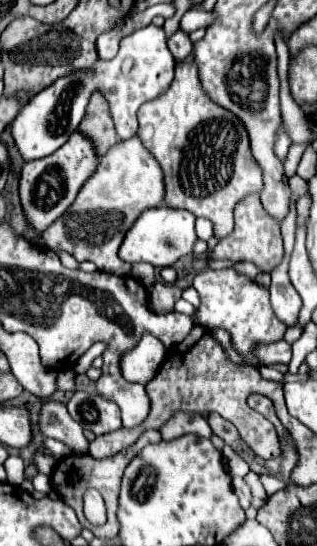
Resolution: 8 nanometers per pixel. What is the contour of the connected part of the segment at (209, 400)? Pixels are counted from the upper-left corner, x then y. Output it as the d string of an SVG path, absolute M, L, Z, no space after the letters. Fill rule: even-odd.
M199 324L193 326L189 336L167 350L167 358L161 364L157 376L145 386L147 396L151 400L151 410L149 416L137 426L137 428L119 428L117 432L109 432L105 436L97 436L89 444L89 452L95 458L105 458L121 452L123 448L131 446L145 430L155 428L159 430L165 420L169 420L175 412L185 410L185 412L199 412L199 414L209 414L209 412L219 412L225 420L233 422L241 434L241 438L247 442L247 446L261 458L277 458L281 456L281 444L279 436L269 420L265 420L259 412L247 406L247 396L251 392L265 394L271 400L285 400L283 398L283 384L265 380L261 374L251 368L251 366L239 366L227 358L227 354L221 350L221 346L213 340L211 332Z

